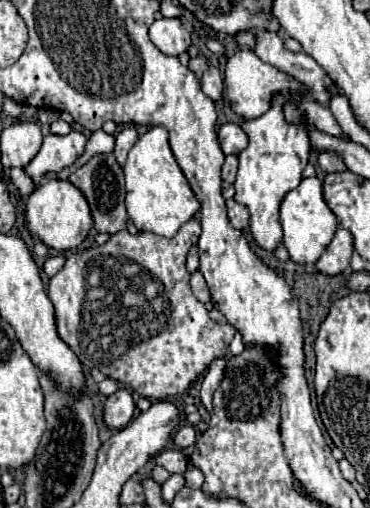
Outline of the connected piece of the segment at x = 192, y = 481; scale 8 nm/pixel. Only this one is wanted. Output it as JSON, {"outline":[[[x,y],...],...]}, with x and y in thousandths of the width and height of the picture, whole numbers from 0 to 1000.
{"outline":[[[516,917],[495,937],[500,937],[500,957],[505,957],[505,961],[522,961],[522,965],[527,965],[527,961],[543,961],[543,957],[549,957],[554,937],[543,933],[543,925],[532,925],[532,921]]]}

